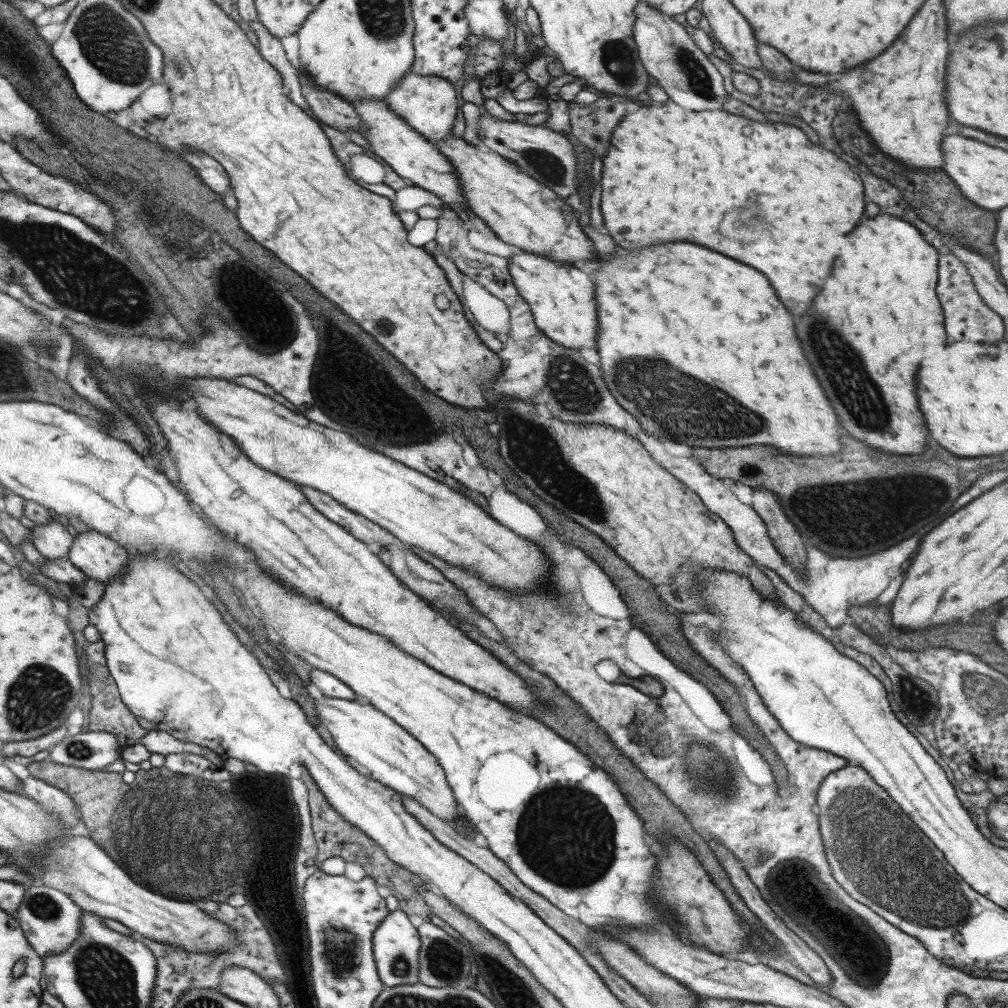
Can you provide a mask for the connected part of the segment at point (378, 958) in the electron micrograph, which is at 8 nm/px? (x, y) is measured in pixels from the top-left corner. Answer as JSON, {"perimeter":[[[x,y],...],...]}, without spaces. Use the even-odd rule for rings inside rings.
{"perimeter":[[[401,910],[389,912],[385,920],[381,920],[381,924],[373,932],[373,960],[377,964],[379,980],[383,982],[385,988],[419,982],[419,948],[421,948],[419,932],[413,928],[413,924]]]}

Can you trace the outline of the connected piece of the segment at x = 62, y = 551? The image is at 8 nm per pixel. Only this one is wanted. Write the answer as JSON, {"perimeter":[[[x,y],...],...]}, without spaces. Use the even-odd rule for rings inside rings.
{"perimeter":[[[51,516],[49,524],[45,526],[35,526],[31,530],[31,542],[35,546],[35,550],[43,556],[43,558],[67,558],[69,550],[73,546],[71,534],[65,530],[65,520]]]}

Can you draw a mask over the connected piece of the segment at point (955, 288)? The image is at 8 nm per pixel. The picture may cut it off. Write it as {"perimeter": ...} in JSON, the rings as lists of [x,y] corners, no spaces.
{"perimeter":[[[939,254],[937,262],[937,286],[935,296],[943,310],[943,328],[947,332],[947,340],[971,340],[981,344],[997,344],[1005,338],[1003,318],[993,312],[975,292],[975,284],[965,264],[961,264],[953,254]]]}

